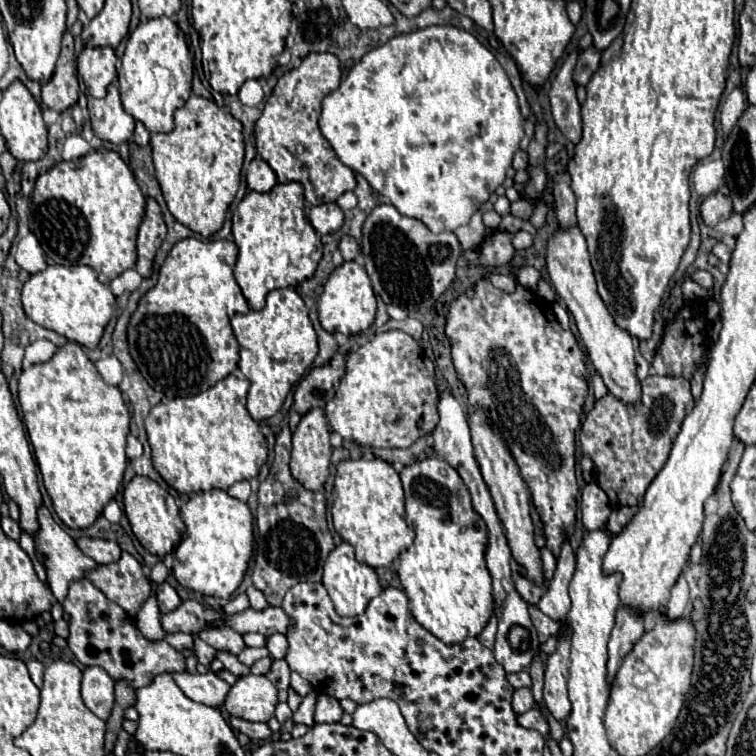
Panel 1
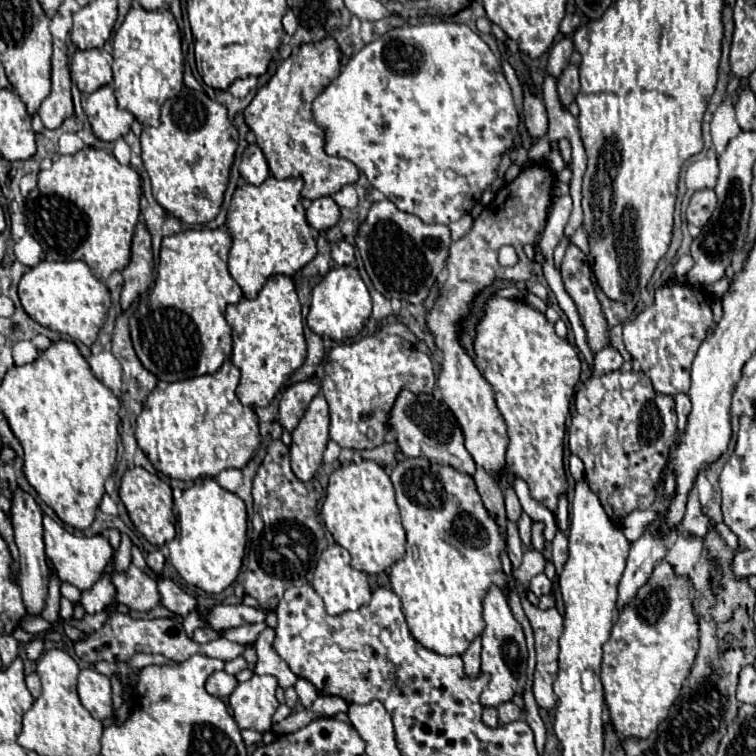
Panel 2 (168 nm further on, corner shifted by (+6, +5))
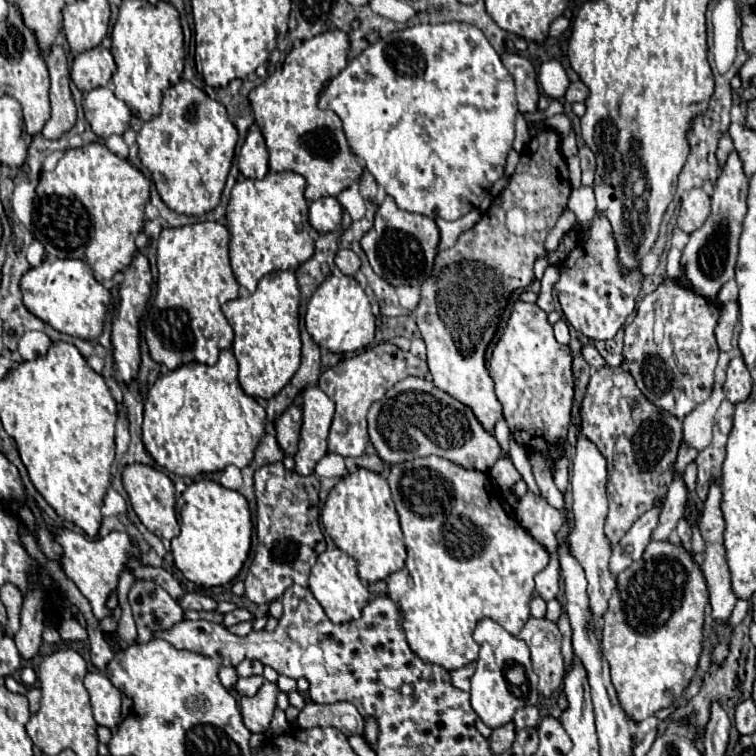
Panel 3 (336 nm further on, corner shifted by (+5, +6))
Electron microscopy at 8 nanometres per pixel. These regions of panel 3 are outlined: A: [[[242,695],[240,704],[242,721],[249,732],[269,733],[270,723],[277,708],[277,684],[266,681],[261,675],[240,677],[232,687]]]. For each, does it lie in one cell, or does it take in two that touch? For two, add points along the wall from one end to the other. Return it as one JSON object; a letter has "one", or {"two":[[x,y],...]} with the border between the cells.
{"A":{"two":[[265,680],[254,694],[242,696]]}}

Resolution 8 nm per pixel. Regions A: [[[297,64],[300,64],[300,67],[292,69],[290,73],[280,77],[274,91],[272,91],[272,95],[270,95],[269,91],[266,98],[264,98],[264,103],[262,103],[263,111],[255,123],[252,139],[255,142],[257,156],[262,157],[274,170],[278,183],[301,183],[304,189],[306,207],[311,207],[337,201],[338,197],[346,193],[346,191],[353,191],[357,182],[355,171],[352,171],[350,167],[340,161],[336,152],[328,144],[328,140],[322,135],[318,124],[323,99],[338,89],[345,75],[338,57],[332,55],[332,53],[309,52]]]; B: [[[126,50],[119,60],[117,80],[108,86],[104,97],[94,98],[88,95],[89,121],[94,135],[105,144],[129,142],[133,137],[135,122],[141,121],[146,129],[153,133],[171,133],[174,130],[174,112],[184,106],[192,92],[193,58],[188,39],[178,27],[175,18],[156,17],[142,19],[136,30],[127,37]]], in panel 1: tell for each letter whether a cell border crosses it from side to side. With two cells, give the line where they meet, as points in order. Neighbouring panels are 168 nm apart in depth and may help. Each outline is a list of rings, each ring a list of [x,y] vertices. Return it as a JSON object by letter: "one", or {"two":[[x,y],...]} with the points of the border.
{"A":"one","B":{"two":[[116,83],[121,104],[135,121]]}}

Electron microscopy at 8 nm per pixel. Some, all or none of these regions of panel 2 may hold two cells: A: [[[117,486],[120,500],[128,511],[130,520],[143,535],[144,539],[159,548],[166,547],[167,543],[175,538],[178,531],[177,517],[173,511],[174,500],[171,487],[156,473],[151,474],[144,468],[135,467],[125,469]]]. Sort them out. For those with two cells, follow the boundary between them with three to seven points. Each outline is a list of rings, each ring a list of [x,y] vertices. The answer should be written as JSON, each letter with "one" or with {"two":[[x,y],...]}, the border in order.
{"A":"one"}

